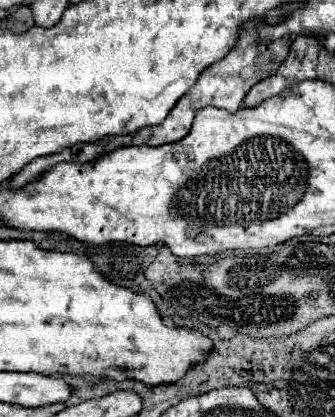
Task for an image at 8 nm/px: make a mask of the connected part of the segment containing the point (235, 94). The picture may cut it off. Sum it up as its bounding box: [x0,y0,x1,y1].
[122,23,290,145]

